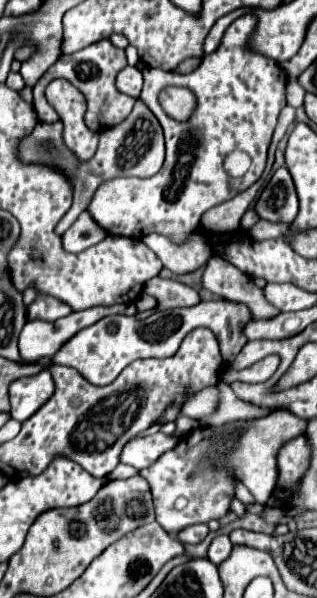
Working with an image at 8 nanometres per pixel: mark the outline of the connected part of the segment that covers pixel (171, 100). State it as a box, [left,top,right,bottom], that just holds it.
[160,86,194,120]

